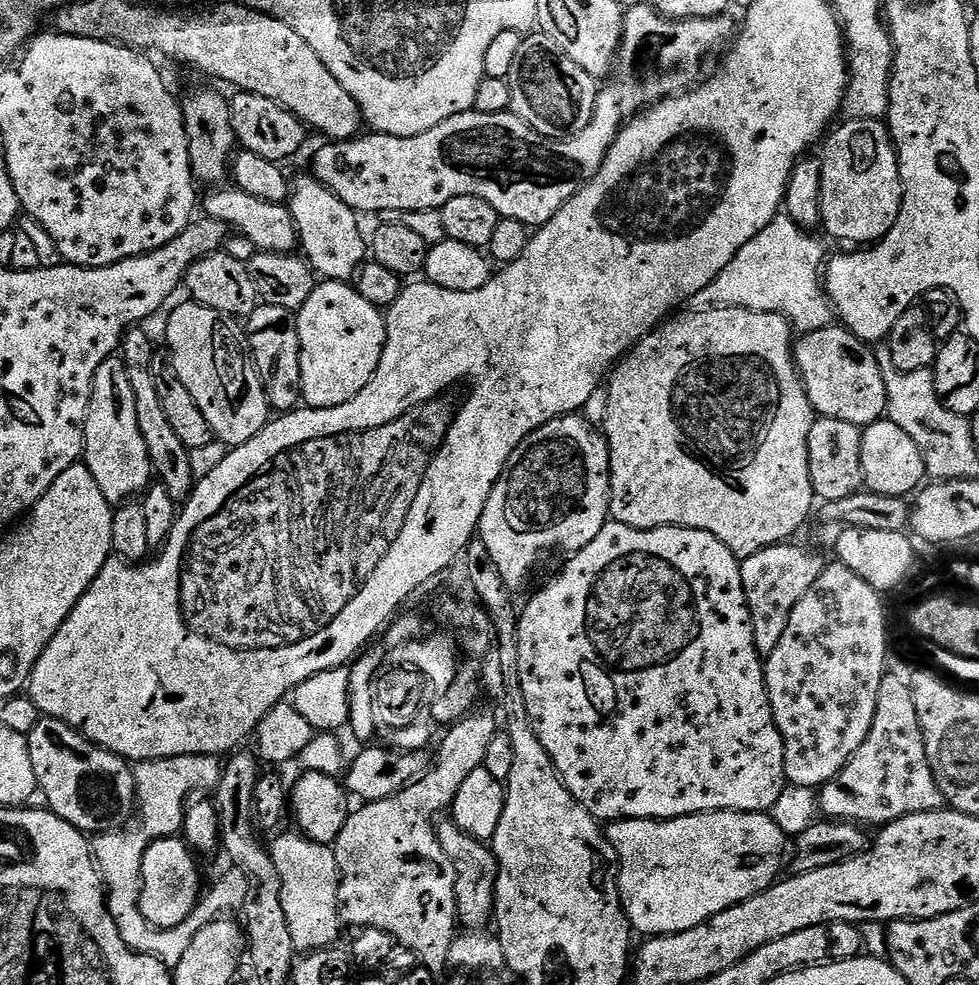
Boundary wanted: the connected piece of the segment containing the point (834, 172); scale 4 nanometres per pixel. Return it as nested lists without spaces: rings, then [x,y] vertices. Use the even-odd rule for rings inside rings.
[[[845,119],[841,128],[833,127],[827,133],[826,139],[823,141],[822,149],[824,154],[819,157],[821,162],[821,214],[822,228],[829,232],[836,240],[849,240],[852,246],[872,246],[885,236],[887,232],[894,226],[894,222],[898,222],[898,214],[902,210],[902,198],[904,197],[904,183],[900,177],[900,158],[896,154],[896,145],[892,143],[892,133],[888,131],[888,125],[884,120],[850,120]]]

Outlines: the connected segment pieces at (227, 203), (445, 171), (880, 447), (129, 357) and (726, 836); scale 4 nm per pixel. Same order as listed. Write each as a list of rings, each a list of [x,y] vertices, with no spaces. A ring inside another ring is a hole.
[[[220,186],[208,197],[203,197],[202,212],[210,220],[217,220],[227,224],[233,233],[250,238],[254,246],[262,252],[273,252],[283,256],[295,253],[298,248],[298,237],[292,209],[287,203],[275,204],[266,202],[262,198],[254,198],[254,194],[246,194],[242,189],[229,186]],[[217,191],[217,192],[216,192]]]
[[[651,3],[636,4],[632,9],[629,7],[624,13],[620,46],[616,49],[610,75],[596,93],[596,105],[586,130],[577,136],[551,140],[535,132],[511,110],[494,114],[473,110],[446,118],[446,122],[417,136],[361,134],[351,140],[324,142],[312,160],[311,175],[358,214],[430,211],[450,202],[450,198],[474,194],[490,202],[490,206],[494,206],[496,213],[505,220],[517,220],[529,226],[545,224],[588,181],[595,178],[609,146],[616,141],[616,135],[627,121],[669,96],[679,96],[689,91],[701,79],[700,63],[711,52],[719,53],[733,39],[734,24],[732,28],[728,19],[727,15],[722,15],[701,20],[667,20]]]
[[[881,418],[863,429],[860,437],[862,452],[862,484],[867,491],[877,492],[883,496],[903,496],[915,493],[925,483],[924,451],[894,421]]]
[[[140,326],[127,329],[124,339],[120,341],[119,351],[122,353],[130,378],[130,390],[134,390],[134,406],[138,410],[138,430],[142,430],[142,438],[146,442],[155,479],[167,490],[172,500],[183,502],[192,495],[194,487],[192,453],[186,446],[182,446],[178,434],[174,434],[169,420],[166,419],[162,402],[158,402],[158,390],[154,390],[152,381],[154,347],[152,348],[151,338],[142,329],[143,327]]]
[[[701,812],[698,816],[679,816],[676,820],[617,820],[607,825],[606,835],[609,844],[612,846],[615,859],[618,861],[620,901],[624,904],[624,913],[628,915],[629,925],[637,933],[645,932],[643,935],[648,938],[685,932],[718,914],[722,914],[722,910],[733,908],[735,904],[741,904],[750,898],[754,898],[776,883],[781,875],[780,859],[783,856],[785,859],[786,856],[786,848],[784,852],[786,835],[775,824],[771,815],[763,812]]]

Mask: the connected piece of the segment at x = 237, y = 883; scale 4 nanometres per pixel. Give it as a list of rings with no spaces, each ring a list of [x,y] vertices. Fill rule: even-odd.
[[[175,756],[161,760],[146,760],[134,768],[136,802],[134,815],[122,826],[97,835],[92,842],[93,860],[96,862],[101,883],[106,889],[108,913],[118,926],[118,934],[126,946],[134,952],[145,954],[179,954],[190,946],[193,932],[212,920],[221,919],[222,914],[243,909],[246,898],[246,878],[242,873],[228,870],[224,876],[224,888],[201,895],[192,912],[192,917],[176,928],[154,928],[140,913],[140,872],[145,850],[153,840],[175,837],[183,829],[186,801],[195,788],[215,785],[222,771],[220,756]]]

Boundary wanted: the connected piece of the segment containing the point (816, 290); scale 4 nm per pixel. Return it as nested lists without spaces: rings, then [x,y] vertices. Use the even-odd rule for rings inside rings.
[[[777,214],[739,251],[724,272],[710,286],[688,301],[693,311],[707,307],[738,307],[756,312],[778,312],[803,334],[829,327],[834,320],[831,301],[822,287],[822,267],[826,258],[821,242],[785,214]]]

